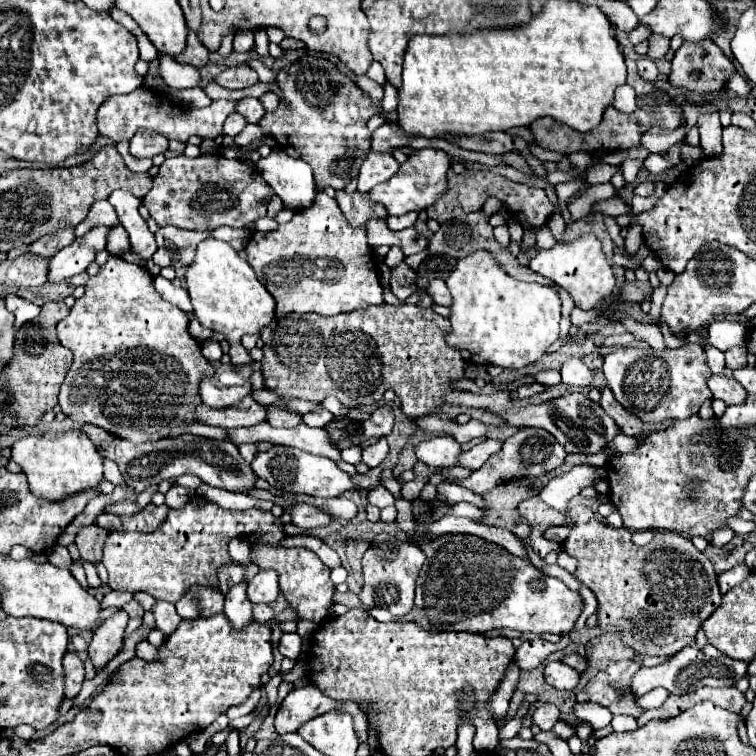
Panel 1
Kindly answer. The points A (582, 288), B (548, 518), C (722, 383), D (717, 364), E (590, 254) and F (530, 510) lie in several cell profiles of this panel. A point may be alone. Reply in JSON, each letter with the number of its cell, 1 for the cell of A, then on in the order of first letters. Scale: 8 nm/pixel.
{"A":1,"B":2,"C":3,"D":4,"E":1,"F":2}

